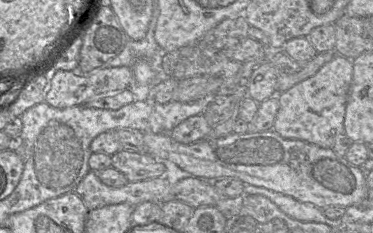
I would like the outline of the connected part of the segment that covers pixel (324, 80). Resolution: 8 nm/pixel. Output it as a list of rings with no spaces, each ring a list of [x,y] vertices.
[[[337,54],[313,76],[297,83],[287,91],[277,94],[279,110],[276,115],[273,130],[286,139],[299,139],[322,148],[332,148],[336,139],[344,133],[346,106],[352,79],[352,60]]]

